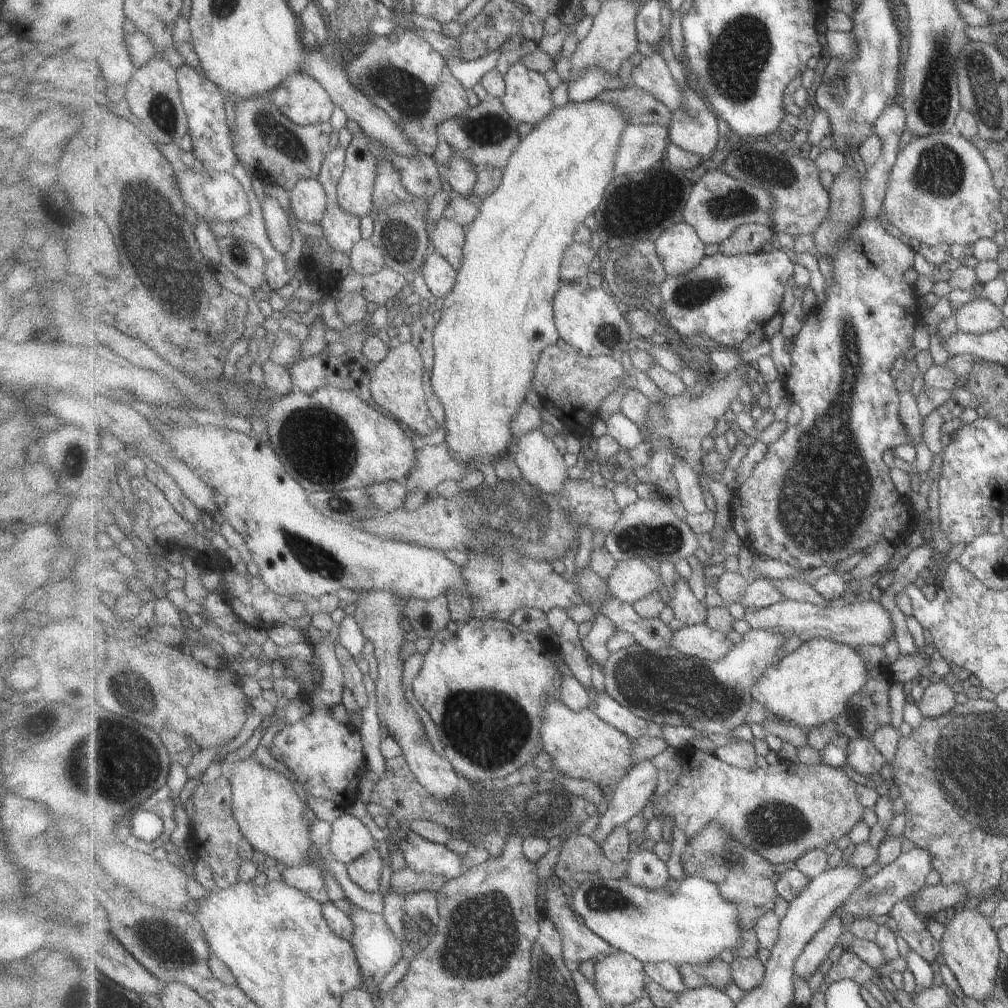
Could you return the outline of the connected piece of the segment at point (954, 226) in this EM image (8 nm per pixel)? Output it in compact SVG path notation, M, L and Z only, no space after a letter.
M933 133L913 138L899 151L891 176L882 209L888 221L899 227L909 238L918 239L921 244L938 245L941 243L959 244L961 246L975 244L988 238L1003 228L1003 214L999 214L999 194L991 184L989 163L973 141L949 133Z

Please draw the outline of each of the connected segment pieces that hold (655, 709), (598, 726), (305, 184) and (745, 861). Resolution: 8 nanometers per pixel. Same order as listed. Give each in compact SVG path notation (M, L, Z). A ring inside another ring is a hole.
M751 627L747 634L742 635L741 642L734 644L733 650L718 661L689 656L673 647L654 651L636 643L626 649L610 653L609 658L604 662L606 692L619 704L648 721L657 722L660 725L677 724L677 727L691 727L707 736L729 735L737 726L745 724L749 710L755 705L752 697L753 685L773 662L777 662L774 656L779 648L783 648L788 638L780 631Z
M551 701L544 710L540 731L544 751L551 754L554 769L568 777L616 788L635 768L632 738L605 722L591 708L574 711L562 701Z
M317 179L300 180L290 192L291 211L296 219L320 224L328 210L328 196Z
M710 822L695 840L688 841L681 855L681 865L685 874L717 883L723 897L738 906L738 923L742 929L753 930L761 917L776 908L780 897L776 889L780 877L777 866L732 837L720 822Z

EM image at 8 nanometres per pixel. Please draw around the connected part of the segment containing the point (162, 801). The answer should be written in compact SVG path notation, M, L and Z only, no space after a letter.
M163 787L152 797L145 799L139 808L158 814L164 822L163 834L154 840L155 844L153 842L138 844L141 846L140 850L149 853L155 848L163 847L168 840L171 840L173 831L177 828L177 821L175 820L176 800L173 791L169 787Z

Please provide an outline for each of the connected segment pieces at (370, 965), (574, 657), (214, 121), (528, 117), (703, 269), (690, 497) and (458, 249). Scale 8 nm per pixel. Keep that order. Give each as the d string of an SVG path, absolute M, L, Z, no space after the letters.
M353 904L350 917L354 922L354 933L350 938L356 950L357 960L360 962L364 981L362 988L369 991L376 997L380 997L382 992L379 991L379 982L383 982L383 978L399 964L399 960L403 958L402 940L393 932L393 929L387 924L382 914L373 913L363 908L359 908Z
M557 607L547 613L552 636L559 646L563 662L585 688L594 687L594 672L589 662L589 654L582 646L579 624L571 620L567 609Z
M187 63L182 64L177 70L182 102L188 114L189 135L193 140L192 154L205 168L213 170L225 172L231 171L235 166L243 166L233 148L232 128L227 124L223 90L205 72L202 73Z
M515 63L504 74L506 91L502 96L506 111L518 122L537 126L556 106L545 74Z
M783 249L740 255L726 255L719 250L714 255L705 256L701 264L691 273L685 273L681 277L669 275L665 279L658 290L663 299L663 306L660 309L661 319L665 326L671 326L684 341L689 336L705 332L713 343L718 343L728 350L734 348L739 351L740 344L754 330L765 326L768 320L780 313L793 270L795 270L795 262L785 254Z
M679 457L674 466L674 474L678 480L678 497L683 501L684 507L689 515L698 515L704 513L709 508L701 484L699 484L699 476L695 469L683 458Z
M439 218L428 233L432 242L432 251L444 256L458 271L464 258L466 241L463 225L448 218Z

